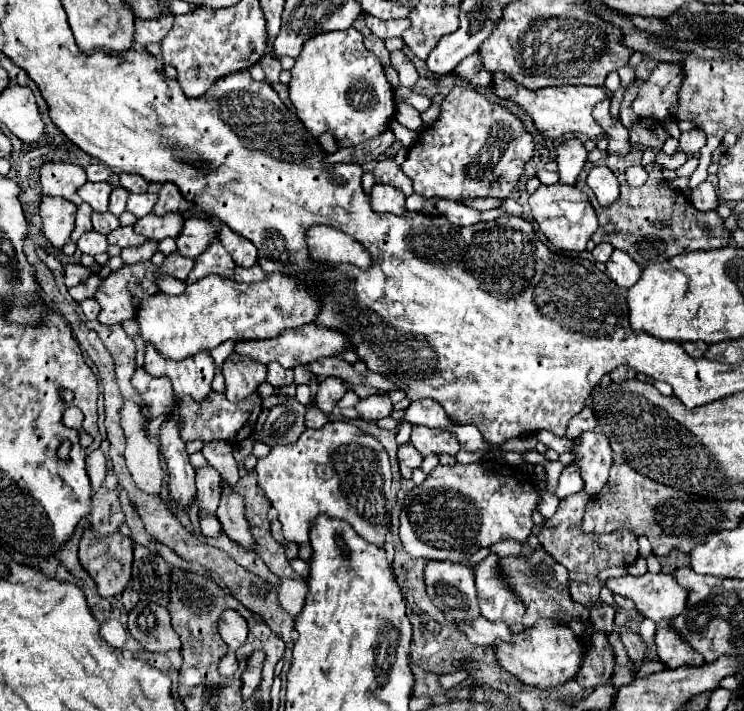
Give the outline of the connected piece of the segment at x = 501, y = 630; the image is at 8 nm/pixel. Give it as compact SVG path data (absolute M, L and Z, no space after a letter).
M476 618L474 622L460 626L460 630L478 646L494 646L496 640L508 642L512 638L512 632L504 622L488 622L486 618Z

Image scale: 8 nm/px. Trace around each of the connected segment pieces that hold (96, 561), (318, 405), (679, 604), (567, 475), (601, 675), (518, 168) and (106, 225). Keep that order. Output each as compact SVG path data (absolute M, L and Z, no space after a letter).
M84 532L80 540L78 556L82 568L94 578L98 594L102 598L118 598L126 590L130 582L130 568L132 568L132 540L128 536L114 532L106 538L96 538L92 532Z
M330 376L330 378L326 378L326 380L320 384L316 398L314 398L312 404L306 406L306 408L316 408L316 410L320 410L320 412L324 412L324 414L330 414L332 408L336 406L336 402L344 396L344 392L346 392L346 388L344 388L342 380Z
M642 574L612 578L606 586L620 596L630 598L644 618L654 622L672 620L678 616L688 600L688 592L672 578L672 574Z
M566 466L560 474L560 484L558 484L558 498L566 498L568 494L576 494L584 488L584 482L580 482L580 474L574 466Z
M602 632L592 634L592 646L586 654L586 660L576 676L576 682L582 688L594 688L598 684L608 684L614 674L614 650Z
M454 86L442 102L440 116L424 126L416 142L408 148L406 160L402 162L402 172L412 178L416 194L426 198L440 196L446 200L460 198L508 198L520 176L524 174L524 164L534 156L534 136L526 130L522 120L508 108L490 102L484 94L476 92L472 86Z
M92 214L92 226L94 226L94 230L96 232L100 232L100 234L110 234L114 228L118 228L120 226L120 222L118 222L118 218L116 216L112 216L112 214Z

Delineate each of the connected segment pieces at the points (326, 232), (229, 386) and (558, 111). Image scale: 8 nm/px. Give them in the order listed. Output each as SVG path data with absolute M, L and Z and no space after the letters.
M314 226L308 230L308 248L310 254L316 260L326 260L326 262L350 262L360 268L368 268L372 260L368 258L370 254L362 248L360 242L354 238L342 234L340 230L334 230L330 226Z
M232 354L224 362L222 374L226 378L226 398L230 402L240 402L254 394L266 380L266 366L254 362L252 358L238 358Z
M496 72L494 74L494 94L498 98L510 98L518 102L534 120L538 132L546 134L548 138L560 138L564 134L580 132L586 134L588 138L598 138L604 136L604 130L596 124L592 118L592 108L608 98L608 92L600 86L554 86L554 88L540 88L540 90L528 90L520 86L518 82L512 82L508 74Z

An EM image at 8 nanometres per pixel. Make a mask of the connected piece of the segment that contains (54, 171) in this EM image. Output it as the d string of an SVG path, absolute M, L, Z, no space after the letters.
M48 162L40 170L40 182L44 196L60 196L74 202L76 206L82 204L82 198L76 190L86 182L84 168L76 164Z

